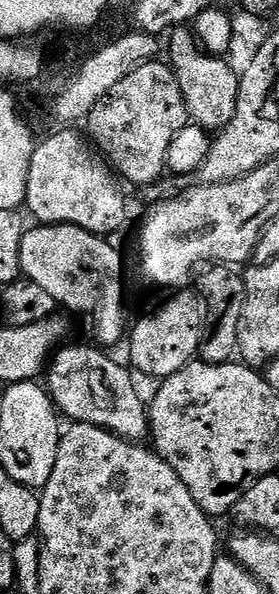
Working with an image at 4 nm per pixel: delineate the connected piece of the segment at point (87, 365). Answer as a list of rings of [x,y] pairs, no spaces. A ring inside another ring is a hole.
[[[62,345],[49,359],[47,373],[43,378],[53,405],[58,411],[66,419],[69,417],[70,423],[95,424],[107,432],[126,438],[129,442],[140,443],[148,439],[150,433],[147,402],[146,399],[141,399],[141,394],[133,383],[134,375],[130,367],[120,366],[109,355],[112,353],[96,345],[69,345]]]

